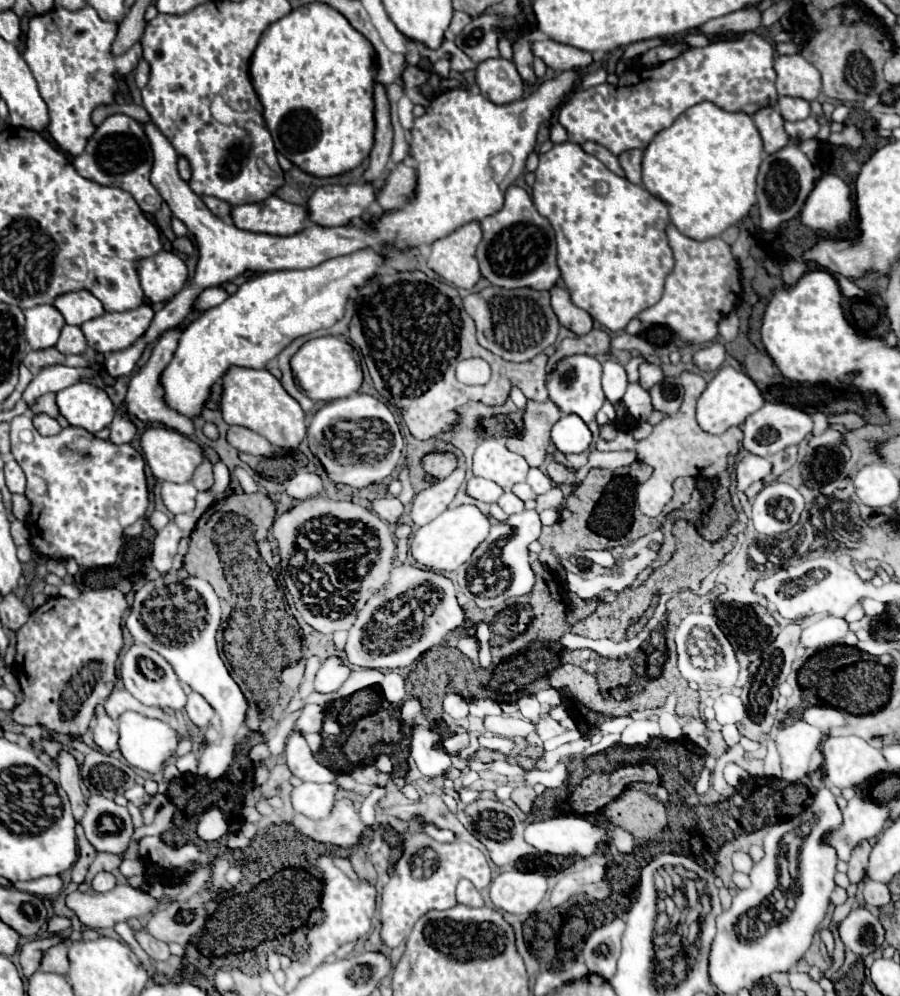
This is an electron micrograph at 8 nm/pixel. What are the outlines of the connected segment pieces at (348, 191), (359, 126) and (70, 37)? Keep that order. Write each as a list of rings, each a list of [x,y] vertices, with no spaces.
[[[372,183],[324,185],[314,191],[306,205],[308,219],[322,227],[346,225],[352,219],[362,217],[374,199],[376,195]]]
[[[306,3],[272,23],[252,55],[250,77],[264,105],[264,119],[274,137],[276,151],[286,155],[302,171],[316,177],[334,177],[352,171],[370,155],[374,145],[374,47],[328,3]]]
[[[88,3],[76,11],[56,7],[30,19],[24,59],[48,105],[48,133],[68,155],[76,157],[82,153],[96,131],[92,125],[92,111],[100,105],[116,103],[118,81],[126,79],[142,59],[140,43],[132,45],[122,55],[114,55],[112,43],[116,33],[118,23],[100,19]]]

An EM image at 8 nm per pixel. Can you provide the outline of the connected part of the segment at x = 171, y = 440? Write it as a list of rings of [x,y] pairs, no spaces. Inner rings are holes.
[[[150,427],[140,439],[144,457],[150,465],[150,471],[160,481],[188,483],[192,481],[194,471],[204,461],[204,449],[188,439],[186,435],[164,429]]]

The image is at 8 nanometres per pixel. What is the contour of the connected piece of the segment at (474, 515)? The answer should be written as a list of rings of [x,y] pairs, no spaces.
[[[460,505],[456,509],[444,511],[434,521],[420,527],[412,537],[410,551],[414,559],[428,569],[434,569],[438,573],[452,571],[470,559],[474,549],[488,537],[490,525],[490,517],[484,515],[476,505]]]

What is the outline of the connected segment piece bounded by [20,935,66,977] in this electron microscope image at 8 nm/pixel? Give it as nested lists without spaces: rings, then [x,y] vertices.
[[[52,935],[52,937],[46,937],[46,939],[34,939],[34,941],[26,943],[26,945],[20,949],[20,965],[22,965],[24,975],[26,975],[26,977],[32,977],[32,975],[38,971],[44,953],[46,953],[50,947],[54,947],[54,945],[62,943],[62,941],[66,941],[66,937],[62,937],[62,935]]]

